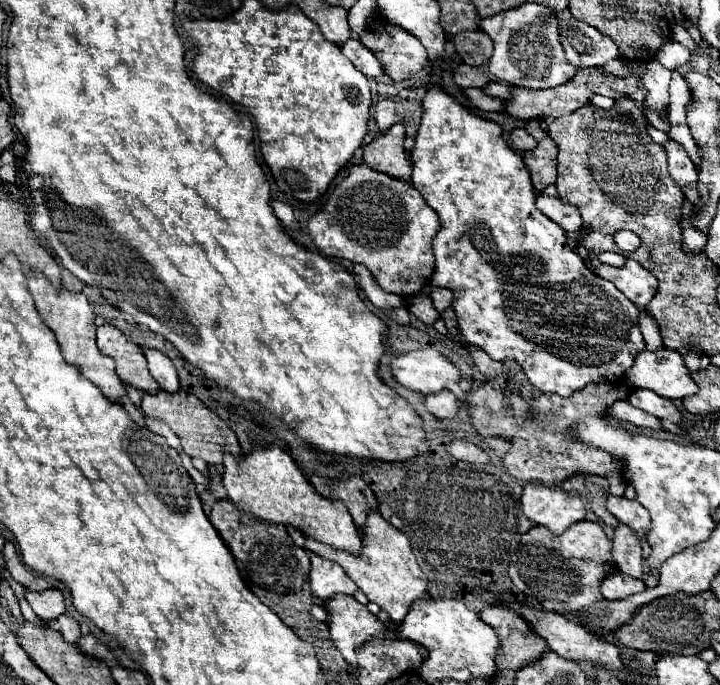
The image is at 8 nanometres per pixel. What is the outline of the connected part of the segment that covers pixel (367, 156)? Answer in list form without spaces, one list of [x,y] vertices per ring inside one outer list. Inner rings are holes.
[[[397,122],[387,132],[383,132],[365,146],[363,160],[371,168],[411,184],[411,160],[405,154],[403,140],[405,140],[405,124]]]

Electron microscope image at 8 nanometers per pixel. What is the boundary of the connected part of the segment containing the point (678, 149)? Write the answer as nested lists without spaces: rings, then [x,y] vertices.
[[[669,140],[669,142],[663,144],[663,148],[667,152],[669,174],[679,184],[685,198],[691,204],[697,204],[699,202],[699,192],[697,192],[697,168],[695,168],[695,164],[691,162],[691,158],[687,156],[687,152],[681,144]]]

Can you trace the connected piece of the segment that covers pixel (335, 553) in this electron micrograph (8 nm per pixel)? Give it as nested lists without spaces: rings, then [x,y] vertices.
[[[379,512],[369,514],[369,520],[361,528],[361,552],[357,552],[357,554],[345,552],[345,550],[335,550],[333,546],[321,544],[307,536],[305,536],[305,548],[319,554],[321,558],[341,564],[343,570],[347,572],[347,576],[357,584],[357,588],[371,602],[375,602],[381,610],[385,610],[395,624],[399,624],[405,618],[413,600],[425,598],[425,594],[427,594],[429,582],[415,560],[409,538],[401,530],[391,526]]]

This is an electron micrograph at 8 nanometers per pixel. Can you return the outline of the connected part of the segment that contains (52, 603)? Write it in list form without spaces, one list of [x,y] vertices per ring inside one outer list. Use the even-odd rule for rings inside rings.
[[[51,588],[51,590],[43,590],[43,592],[25,592],[25,598],[29,602],[29,606],[33,608],[33,612],[41,618],[41,620],[55,620],[61,614],[65,614],[65,596],[61,590]]]

